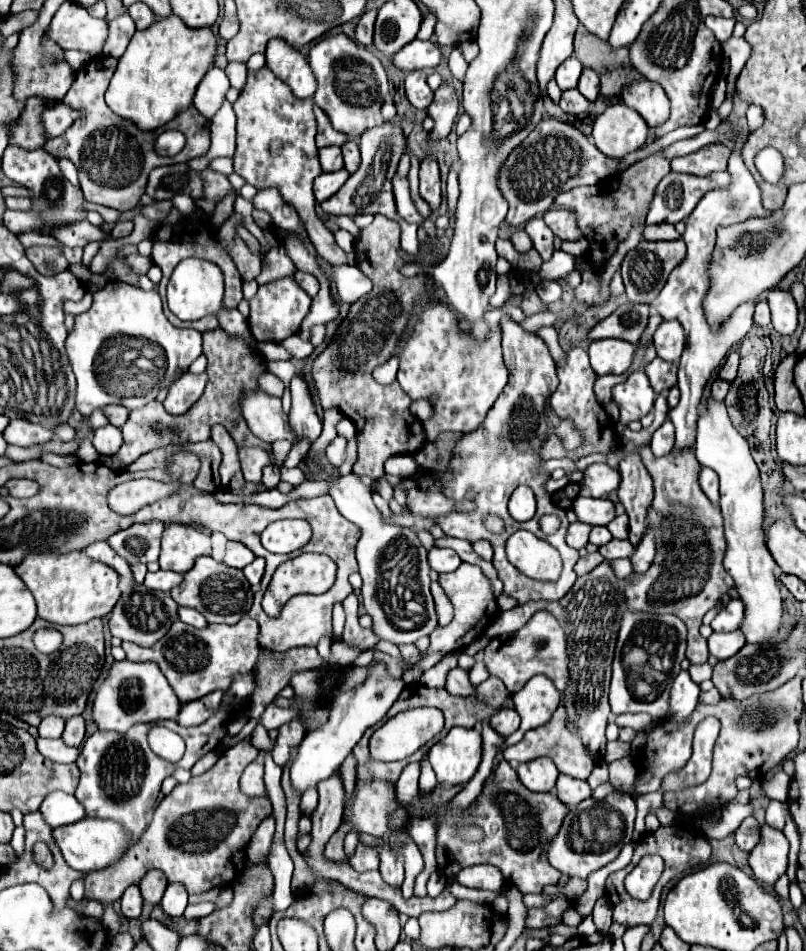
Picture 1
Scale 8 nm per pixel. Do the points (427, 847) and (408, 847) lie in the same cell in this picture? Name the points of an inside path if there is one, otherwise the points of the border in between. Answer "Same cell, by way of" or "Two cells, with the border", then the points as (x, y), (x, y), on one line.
Two cells, with the border (406, 832), (410, 835), (410, 838), (413, 838), (416, 846), (421, 850), (424, 861), (424, 869), (415, 879), (415, 895)

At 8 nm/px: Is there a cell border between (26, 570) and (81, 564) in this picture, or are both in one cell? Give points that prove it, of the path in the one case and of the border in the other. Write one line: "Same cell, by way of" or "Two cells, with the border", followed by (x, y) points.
Same cell, by way of (60, 565)

